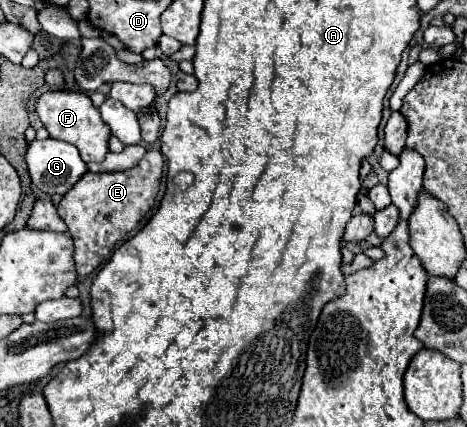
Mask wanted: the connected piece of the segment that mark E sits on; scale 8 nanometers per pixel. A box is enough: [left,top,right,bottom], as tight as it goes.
[58,148,164,276]

